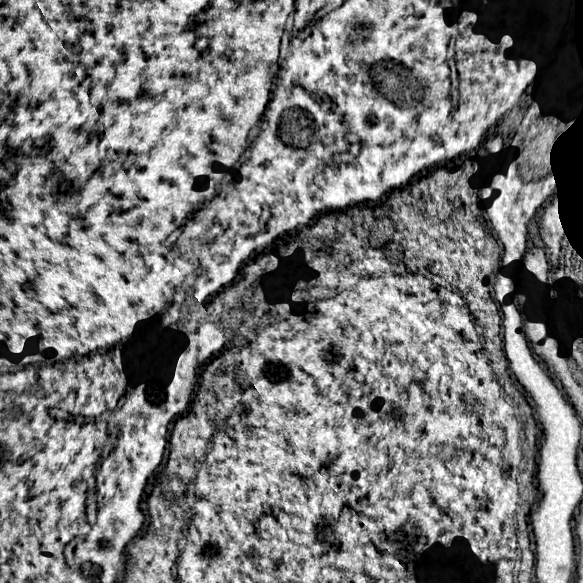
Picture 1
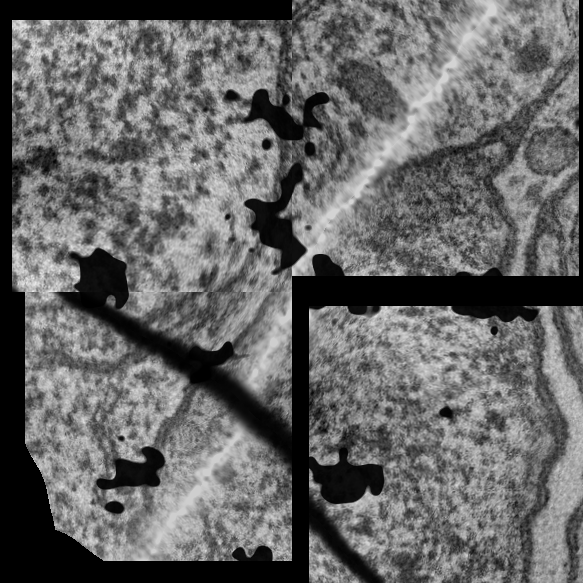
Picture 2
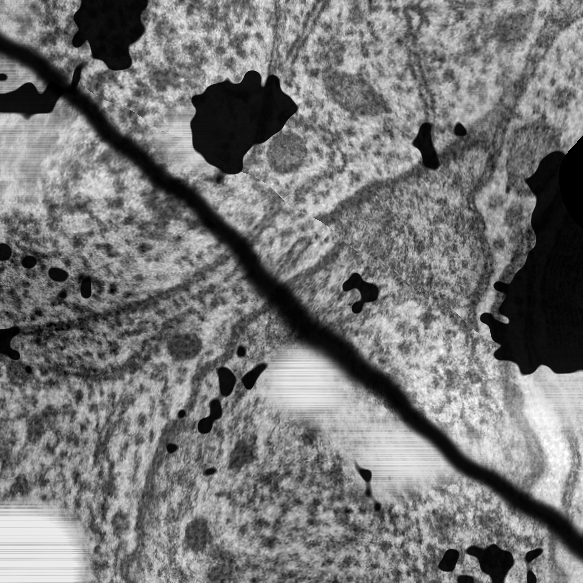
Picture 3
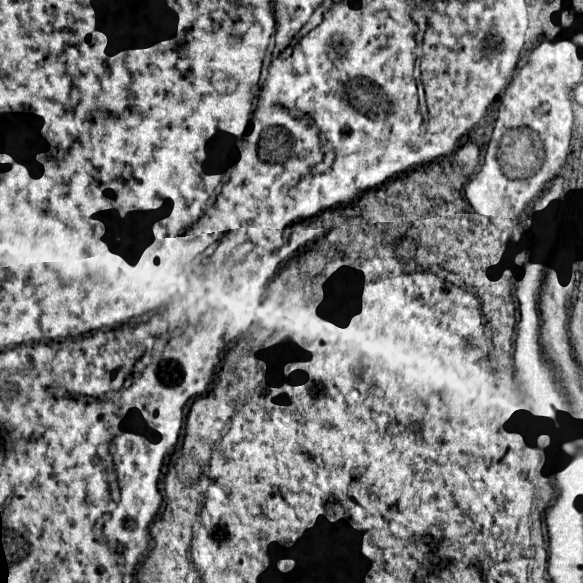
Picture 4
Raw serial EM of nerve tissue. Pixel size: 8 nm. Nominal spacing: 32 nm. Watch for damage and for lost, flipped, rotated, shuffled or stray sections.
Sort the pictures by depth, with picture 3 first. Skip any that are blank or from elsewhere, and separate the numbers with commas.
3, 2, 4, 1

